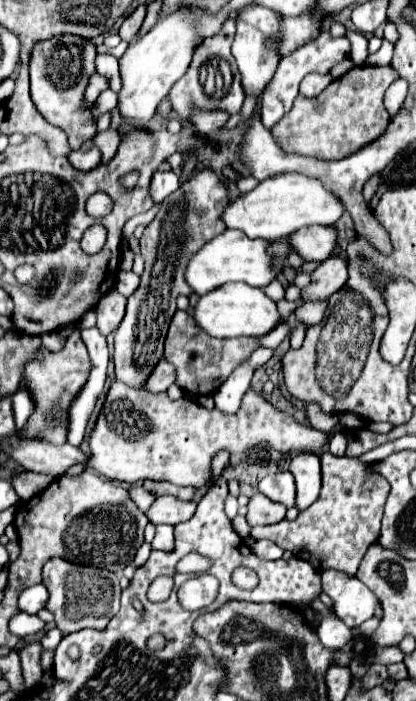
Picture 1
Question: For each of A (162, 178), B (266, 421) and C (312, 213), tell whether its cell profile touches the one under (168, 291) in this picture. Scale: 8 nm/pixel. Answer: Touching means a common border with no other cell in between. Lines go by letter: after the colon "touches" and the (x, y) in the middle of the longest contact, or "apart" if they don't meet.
A: touches (171, 193)
B: touches (129, 385)
C: touches (222, 214)

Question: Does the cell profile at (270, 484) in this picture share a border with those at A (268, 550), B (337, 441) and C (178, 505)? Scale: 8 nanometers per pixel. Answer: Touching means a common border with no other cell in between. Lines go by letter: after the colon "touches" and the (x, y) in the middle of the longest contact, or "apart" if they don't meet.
A: apart
B: apart
C: apart

